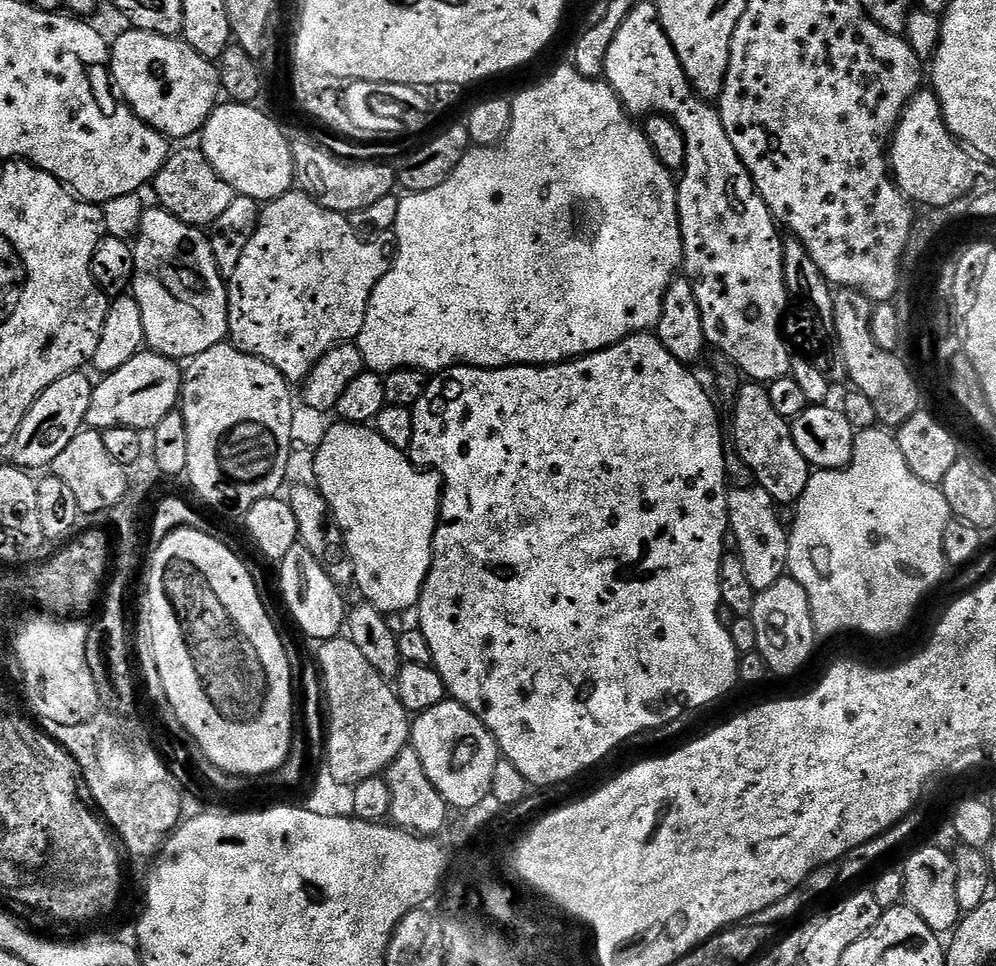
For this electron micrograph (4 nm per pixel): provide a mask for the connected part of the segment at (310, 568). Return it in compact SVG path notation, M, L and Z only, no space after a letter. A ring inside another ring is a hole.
M301 543L296 545L286 554L286 558L278 561L280 568L280 592L284 595L284 604L288 607L290 615L296 619L296 624L315 642L335 640L342 632L342 608L340 612L341 589L337 588L326 570L306 550Z

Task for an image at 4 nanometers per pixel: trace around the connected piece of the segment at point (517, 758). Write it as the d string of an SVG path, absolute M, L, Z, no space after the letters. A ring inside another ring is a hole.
M637 334L627 336L625 340L618 342L612 348L595 352L589 356L581 356L563 364L509 366L507 368L466 368L463 366L448 368L444 372L435 373L429 379L422 398L418 398L418 402L411 408L414 418L414 438L406 450L406 455L417 468L439 472L442 481L440 520L436 524L436 533L432 539L432 565L420 595L418 627L422 630L422 634L426 634L426 642L430 642L431 665L442 678L448 696L462 706L466 706L466 710L470 710L484 723L486 730L490 730L490 734L496 739L501 757L514 762L514 766L518 766L522 778L526 778L529 785L536 787L537 784L540 788L548 788L551 784L564 784L567 780L582 775L587 768L594 767L599 760L606 759L619 744L624 744L627 740L632 740L635 736L650 731L651 728L664 728L667 724L674 723L683 714L684 708L704 708L707 704L722 699L732 687L738 684L741 653L737 652L734 646L729 625L720 621L722 605L718 582L720 563L726 555L724 536L726 540L730 532L728 527L730 488L724 461L726 436L720 433L720 416L716 413L715 406L712 405L713 397L710 392L710 397L708 397L707 390L700 385L699 378L692 371L689 365L674 358L674 354L670 354L670 350L662 346L662 342L655 334Z

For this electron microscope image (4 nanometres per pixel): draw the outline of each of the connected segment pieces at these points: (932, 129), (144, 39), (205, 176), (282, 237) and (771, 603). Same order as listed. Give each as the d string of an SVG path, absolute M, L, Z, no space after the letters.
M931 90L917 92L916 97L904 107L904 115L892 135L890 145L890 171L901 192L913 205L924 204L925 209L946 207L964 200L969 195L967 192L976 184L976 168L972 165L972 160L974 161L973 153L946 126L936 93Z
M132 28L111 41L110 80L114 88L117 88L115 91L122 97L123 103L131 108L133 114L172 142L184 140L187 136L195 137L203 129L212 109L222 96L220 69L214 66L213 61L198 54L198 50L185 44L183 39L154 34L141 28Z
M196 146L184 148L181 152L173 151L162 170L158 170L150 188L156 191L155 203L159 207L174 214L174 218L201 230L212 225L237 196L236 191L220 177L214 166L210 166L208 159Z
M293 190L282 194L282 198L269 200L260 209L260 221L254 230L254 238L250 238L246 245L245 252L242 253L242 259L238 262L238 270L227 281L228 286L228 334L231 343L241 348L246 354L258 357L259 360L265 360L274 370L278 370L289 385L296 386L303 382L310 374L310 370L321 360L321 358L336 347L337 344L355 341L362 330L362 322L366 322L366 310L372 297L374 286L388 272L390 267L390 256L384 253L384 248L380 242L369 242L365 237L360 236L354 226L350 226L347 216L338 214L334 210L326 210L314 202L314 198L307 196L305 192Z
M785 574L778 582L774 582L774 586L756 593L751 617L754 630L758 633L756 651L765 660L769 673L792 676L807 666L816 648L818 633L810 610L810 598L791 574Z

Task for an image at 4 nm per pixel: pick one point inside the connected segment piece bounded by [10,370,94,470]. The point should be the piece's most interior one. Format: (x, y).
(59, 413)

